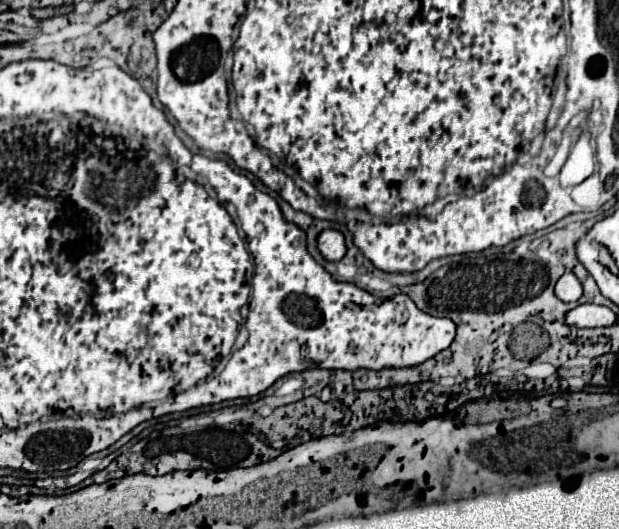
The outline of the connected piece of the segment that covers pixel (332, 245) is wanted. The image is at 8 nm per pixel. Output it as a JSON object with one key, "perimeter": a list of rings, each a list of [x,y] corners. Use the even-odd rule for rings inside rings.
{"perimeter":[[[323,230],[317,236],[317,248],[327,262],[339,262],[345,256],[345,240],[337,230]]]}

